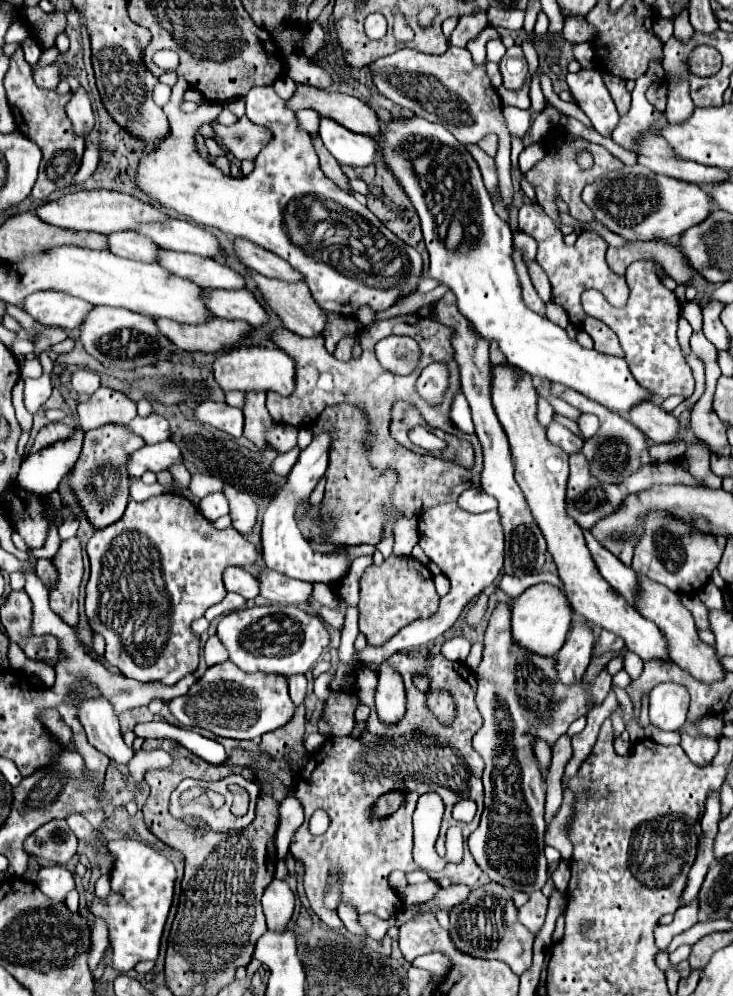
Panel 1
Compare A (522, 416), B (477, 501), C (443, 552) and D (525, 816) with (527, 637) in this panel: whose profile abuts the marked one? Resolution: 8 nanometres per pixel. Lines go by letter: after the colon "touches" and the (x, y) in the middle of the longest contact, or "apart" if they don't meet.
A: touches (568, 601)
B: apart
C: apart
D: touches (520, 646)

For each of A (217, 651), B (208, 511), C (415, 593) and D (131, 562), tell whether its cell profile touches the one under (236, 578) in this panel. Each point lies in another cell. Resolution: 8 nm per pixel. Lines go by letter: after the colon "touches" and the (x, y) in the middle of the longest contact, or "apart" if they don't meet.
A: apart
B: apart
C: apart
D: touches (223, 573)

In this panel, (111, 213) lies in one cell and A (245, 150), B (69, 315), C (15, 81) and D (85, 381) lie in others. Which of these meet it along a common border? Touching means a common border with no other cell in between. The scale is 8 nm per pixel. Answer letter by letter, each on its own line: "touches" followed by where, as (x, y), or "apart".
A: apart
B: apart
C: touches (49, 198)
D: apart

